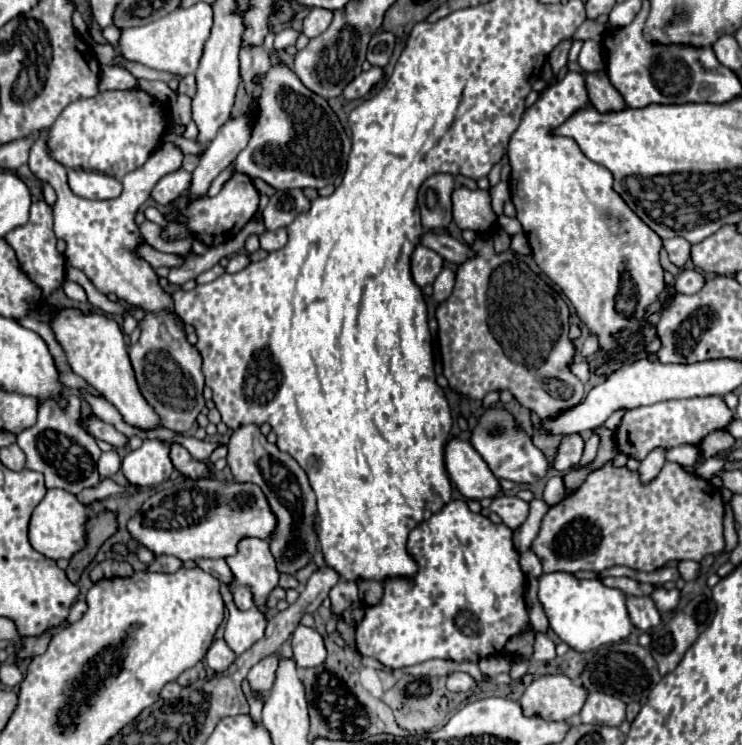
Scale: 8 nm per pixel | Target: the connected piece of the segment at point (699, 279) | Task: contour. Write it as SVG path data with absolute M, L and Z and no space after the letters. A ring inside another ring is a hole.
M681 270L675 278L675 290L679 294L695 294L703 288L703 284L705 284L705 278L697 270Z

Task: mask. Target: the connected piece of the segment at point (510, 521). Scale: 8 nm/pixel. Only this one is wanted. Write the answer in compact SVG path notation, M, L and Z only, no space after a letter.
M501 494L501 496L493 498L493 502L487 508L487 512L497 514L503 520L503 524L507 524L509 528L517 528L529 516L529 502L525 502L525 500L517 498L517 496Z

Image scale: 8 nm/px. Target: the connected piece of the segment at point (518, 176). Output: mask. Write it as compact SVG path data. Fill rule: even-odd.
M567 72L563 80L559 80L555 86L547 86L541 92L539 100L523 112L521 124L517 126L517 130L509 140L507 148L511 164L509 188L513 206L517 210L517 220L521 222L525 236L531 244L533 260L565 292L565 296L575 306L579 318L587 324L589 332L599 336L599 346L609 354L613 354L607 366L597 370L599 374L607 376L621 364L631 362L627 358L627 352L619 352L615 334L619 330L631 330L631 334L637 334L645 322L647 314L645 310L657 300L665 284L663 284L663 268L659 264L661 238L613 190L613 176L605 166L589 160L573 138L553 134L553 128L561 126L569 116L587 106L591 106L591 100L585 86L585 74L581 72ZM625 278L627 292L619 292L621 282Z

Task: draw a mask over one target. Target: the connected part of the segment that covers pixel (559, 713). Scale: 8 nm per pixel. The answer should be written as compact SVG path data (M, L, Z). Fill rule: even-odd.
M553 674L533 680L523 692L519 704L525 716L561 722L573 714L579 714L585 698L587 690L581 684L575 684L565 674Z

